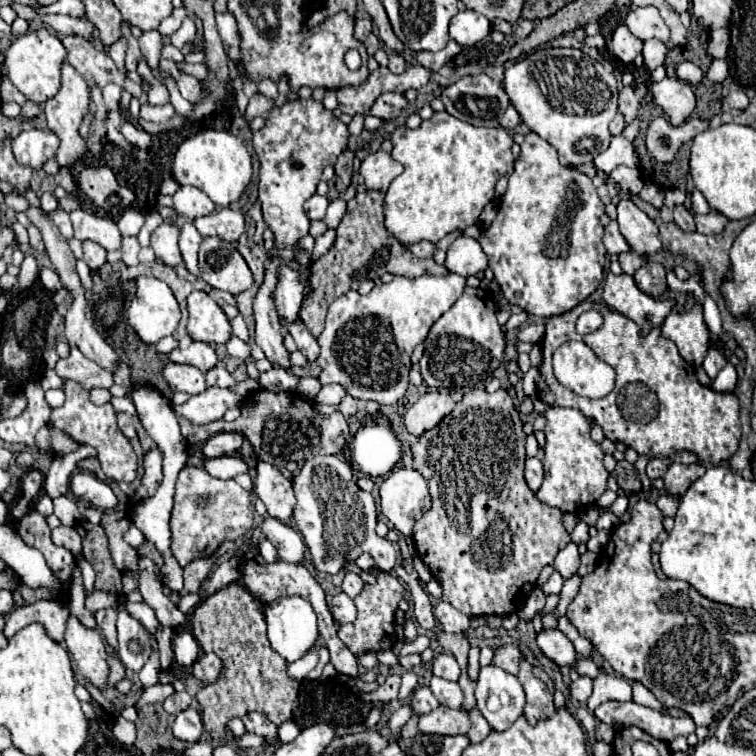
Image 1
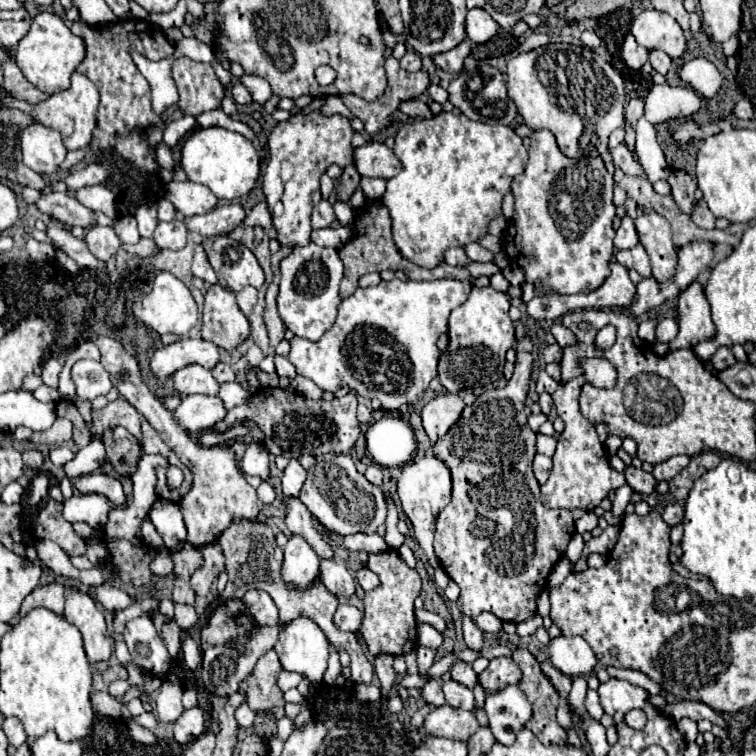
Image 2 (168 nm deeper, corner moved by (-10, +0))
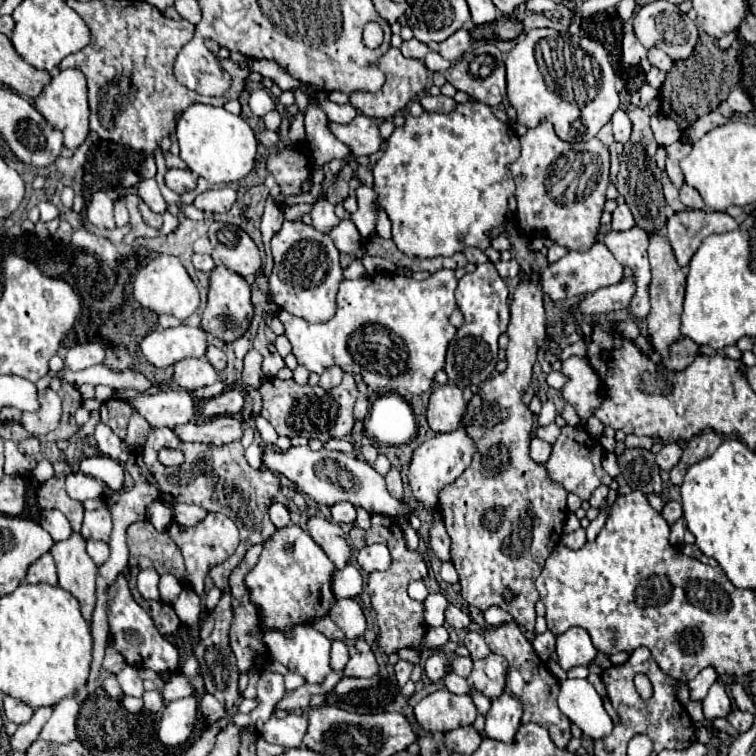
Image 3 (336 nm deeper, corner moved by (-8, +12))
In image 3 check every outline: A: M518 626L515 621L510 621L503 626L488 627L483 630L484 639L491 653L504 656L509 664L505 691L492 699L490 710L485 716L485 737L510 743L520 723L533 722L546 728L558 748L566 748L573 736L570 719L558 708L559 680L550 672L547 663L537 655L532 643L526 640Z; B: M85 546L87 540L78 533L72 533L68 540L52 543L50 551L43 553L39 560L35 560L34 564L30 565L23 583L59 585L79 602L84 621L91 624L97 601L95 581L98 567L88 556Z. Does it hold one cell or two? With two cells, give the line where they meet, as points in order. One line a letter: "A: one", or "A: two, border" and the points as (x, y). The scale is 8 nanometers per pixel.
A: two, border (505, 691), (513, 695), (522, 705), (521, 722)
B: two, border (49, 551), (56, 566), (59, 584)

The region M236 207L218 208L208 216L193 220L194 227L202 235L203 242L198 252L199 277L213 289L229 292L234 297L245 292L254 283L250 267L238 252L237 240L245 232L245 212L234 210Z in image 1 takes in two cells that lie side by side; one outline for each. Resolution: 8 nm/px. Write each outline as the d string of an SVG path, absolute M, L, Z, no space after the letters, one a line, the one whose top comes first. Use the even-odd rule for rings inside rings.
M236 207L218 208L208 216L193 220L194 227L202 237L214 237L237 242L245 232L245 212L234 210Z
M203 237L198 252L199 277L213 289L229 292L234 297L254 283L250 267L238 252L237 242Z

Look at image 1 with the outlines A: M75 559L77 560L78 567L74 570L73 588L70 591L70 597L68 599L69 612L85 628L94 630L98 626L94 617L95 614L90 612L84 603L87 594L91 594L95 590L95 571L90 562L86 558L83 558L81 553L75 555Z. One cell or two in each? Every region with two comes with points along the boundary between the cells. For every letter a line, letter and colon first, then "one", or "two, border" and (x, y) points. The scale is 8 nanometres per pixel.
A: two, border (78, 566), (81, 582), (87, 593)

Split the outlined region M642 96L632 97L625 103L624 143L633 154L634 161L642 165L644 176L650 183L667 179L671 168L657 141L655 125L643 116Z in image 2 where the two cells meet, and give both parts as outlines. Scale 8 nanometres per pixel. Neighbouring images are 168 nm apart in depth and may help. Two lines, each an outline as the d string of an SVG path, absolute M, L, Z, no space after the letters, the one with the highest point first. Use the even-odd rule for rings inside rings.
M640 95L634 98L632 97L625 103L625 125L623 126L625 133L624 143L626 143L626 147L630 149L636 163L639 163L639 157L637 156L635 147L635 125L638 119L644 114L644 106L644 101Z
M643 115L635 125L635 147L639 157L639 165L642 165L644 176L650 183L667 179L671 174L671 168L667 164L664 151L657 141L655 125L650 123Z

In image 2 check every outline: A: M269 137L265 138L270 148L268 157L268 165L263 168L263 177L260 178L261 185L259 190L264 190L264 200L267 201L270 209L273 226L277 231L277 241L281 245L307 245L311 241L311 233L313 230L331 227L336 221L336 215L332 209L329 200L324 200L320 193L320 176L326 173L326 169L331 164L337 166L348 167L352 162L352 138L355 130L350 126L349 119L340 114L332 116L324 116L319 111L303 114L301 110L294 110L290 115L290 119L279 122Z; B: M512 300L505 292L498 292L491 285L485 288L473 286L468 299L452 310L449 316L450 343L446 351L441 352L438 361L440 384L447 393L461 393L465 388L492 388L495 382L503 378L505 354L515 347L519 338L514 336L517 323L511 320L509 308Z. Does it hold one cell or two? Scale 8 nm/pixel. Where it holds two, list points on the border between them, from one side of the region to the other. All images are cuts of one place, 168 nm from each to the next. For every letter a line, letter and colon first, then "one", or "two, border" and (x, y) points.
A: two, border (322, 198), (310, 214), (310, 225), (313, 229)
B: one

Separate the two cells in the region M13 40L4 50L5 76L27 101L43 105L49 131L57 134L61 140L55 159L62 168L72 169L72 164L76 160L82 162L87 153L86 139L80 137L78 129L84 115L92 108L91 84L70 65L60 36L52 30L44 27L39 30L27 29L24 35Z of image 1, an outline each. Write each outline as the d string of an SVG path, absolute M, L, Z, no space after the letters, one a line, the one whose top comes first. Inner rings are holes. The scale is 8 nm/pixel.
M44 27L39 30L27 29L24 35L13 40L4 50L5 76L24 94L27 101L43 105L59 92L61 66L67 59L67 50L62 45L60 36Z
M67 59L61 66L61 86L59 92L50 98L48 102L43 104L46 113L47 127L49 131L54 132L60 138L59 151L56 153L55 159L62 168L72 169L74 162L79 160L82 162L85 153L87 153L87 142L85 138L81 138L78 129L84 115L89 113L92 108L91 103L91 84L85 81L84 77L70 65Z

